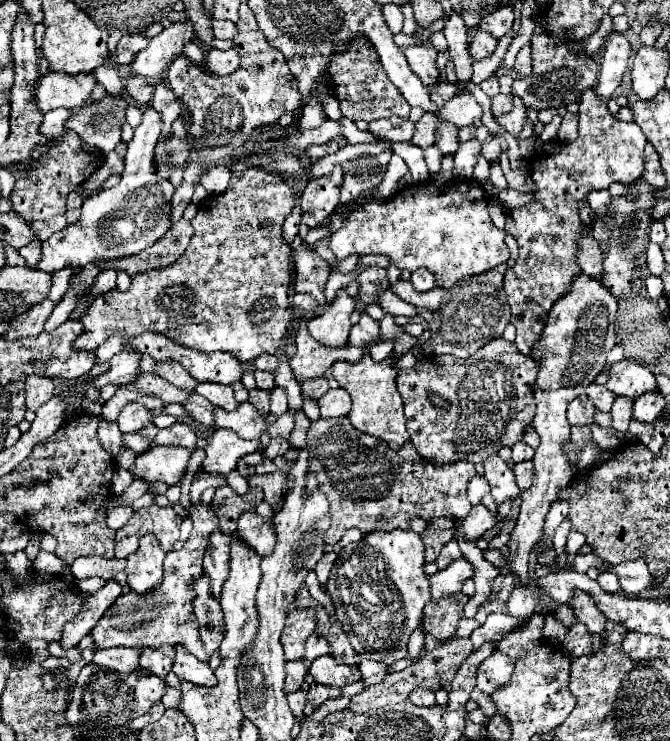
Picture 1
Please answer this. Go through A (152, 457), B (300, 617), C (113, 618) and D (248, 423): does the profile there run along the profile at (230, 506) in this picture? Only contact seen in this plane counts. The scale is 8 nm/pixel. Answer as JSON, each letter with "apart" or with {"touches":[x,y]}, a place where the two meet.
{"A":"apart","B":"apart","C":{"touches":[215,516]},"D":"apart"}

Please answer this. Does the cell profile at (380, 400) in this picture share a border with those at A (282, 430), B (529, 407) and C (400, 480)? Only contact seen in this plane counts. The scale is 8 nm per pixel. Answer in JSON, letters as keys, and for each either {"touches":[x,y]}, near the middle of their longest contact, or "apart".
{"A":"apart","B":{"touches":[403,406]},"C":{"touches":[375,436]}}

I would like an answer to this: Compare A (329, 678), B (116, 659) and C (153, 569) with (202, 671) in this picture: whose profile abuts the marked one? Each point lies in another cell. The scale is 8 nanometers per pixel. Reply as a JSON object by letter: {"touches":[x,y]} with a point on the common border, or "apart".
{"A":"apart","B":"apart","C":"apart"}

